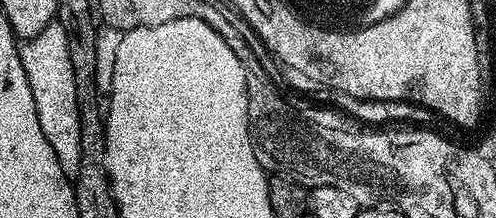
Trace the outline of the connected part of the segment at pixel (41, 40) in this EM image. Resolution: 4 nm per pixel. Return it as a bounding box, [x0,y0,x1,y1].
[19,21,81,177]

